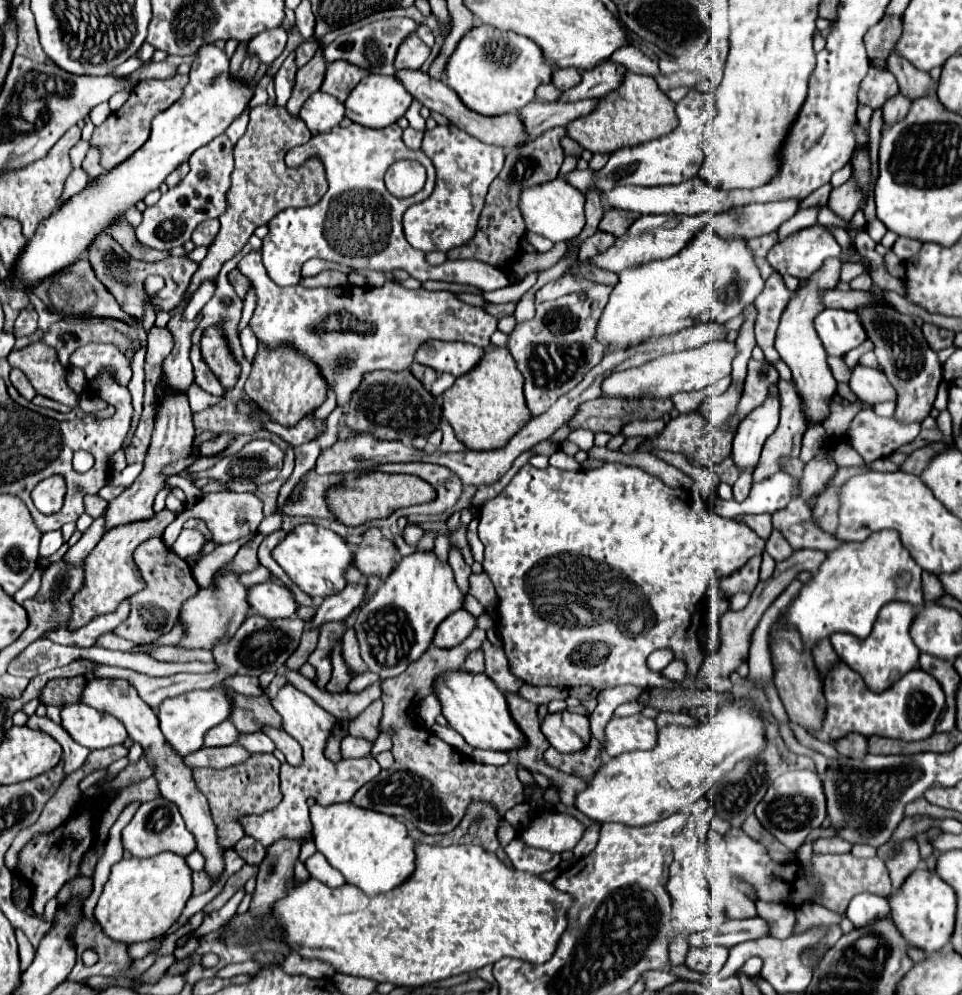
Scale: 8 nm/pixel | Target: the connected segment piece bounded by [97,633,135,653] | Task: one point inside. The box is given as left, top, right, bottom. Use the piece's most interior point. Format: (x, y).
(108, 640)

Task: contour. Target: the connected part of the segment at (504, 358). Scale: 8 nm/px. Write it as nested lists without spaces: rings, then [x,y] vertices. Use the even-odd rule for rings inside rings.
[[[493,345],[485,347],[481,361],[469,373],[457,377],[455,383],[443,393],[441,409],[443,417],[451,423],[455,435],[467,449],[483,451],[503,447],[505,441],[531,419],[523,397],[523,375],[519,373],[509,349],[499,349]]]

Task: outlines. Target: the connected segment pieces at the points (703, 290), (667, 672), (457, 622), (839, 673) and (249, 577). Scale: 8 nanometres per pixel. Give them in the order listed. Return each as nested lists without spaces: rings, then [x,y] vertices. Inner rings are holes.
[[[701,229],[681,251],[669,259],[651,261],[639,269],[619,273],[619,283],[597,323],[595,341],[605,347],[635,347],[649,339],[673,335],[695,323],[725,323],[741,313],[763,291],[763,279],[743,239],[721,239]]]
[[[673,661],[673,663],[669,663],[665,669],[663,669],[663,675],[665,677],[669,677],[669,679],[677,679],[677,681],[681,681],[683,679],[683,673],[685,673],[685,669],[683,669],[683,663],[681,661]]]
[[[459,609],[459,611],[451,613],[451,617],[447,617],[439,625],[439,629],[433,637],[433,645],[437,645],[437,647],[459,645],[463,639],[467,639],[471,635],[473,629],[491,629],[493,625],[495,623],[487,611],[479,617],[475,617],[467,609]]]
[[[845,663],[835,667],[835,673],[823,681],[825,699],[827,699],[827,715],[823,729],[815,733],[821,741],[835,741],[847,735],[849,731],[857,731],[865,737],[881,735],[903,741],[921,741],[933,735],[939,713],[945,705],[945,695],[941,685],[925,673],[923,669],[913,669],[907,677],[901,677],[891,689],[883,693],[873,693],[859,673],[849,669]]]
[[[259,565],[251,572],[244,573],[240,576],[239,581],[247,587],[269,581],[271,571],[266,567]]]

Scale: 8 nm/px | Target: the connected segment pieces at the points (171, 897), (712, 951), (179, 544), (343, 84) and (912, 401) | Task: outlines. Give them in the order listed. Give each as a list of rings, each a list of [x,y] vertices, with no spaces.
[[[163,851],[151,859],[121,859],[111,867],[109,881],[95,907],[95,917],[105,933],[127,945],[147,941],[167,933],[181,917],[193,895],[193,871],[187,861],[175,853]]]
[[[691,947],[687,953],[687,967],[701,971],[701,973],[719,973],[727,961],[725,947]]]
[[[183,529],[171,549],[177,555],[193,555],[201,551],[203,543],[205,543],[205,537],[197,529]]]
[[[333,61],[327,67],[321,91],[333,95],[341,103],[347,99],[347,95],[361,83],[363,77],[367,77],[367,69],[361,69],[357,65],[351,65],[347,61]]]
[[[869,289],[869,293],[871,293],[869,303],[859,307],[855,313],[859,315],[867,339],[873,341],[873,351],[879,361],[879,369],[887,375],[893,389],[897,389],[895,417],[903,423],[923,421],[933,407],[937,387],[941,383],[941,363],[937,351],[929,347],[921,329],[909,315],[899,313],[893,305],[881,299],[881,291]]]

